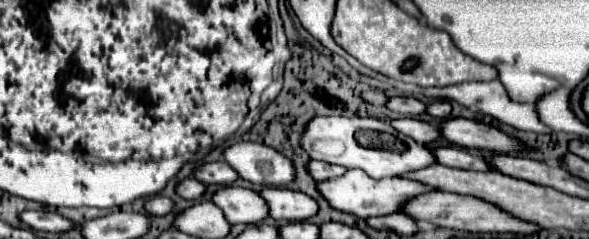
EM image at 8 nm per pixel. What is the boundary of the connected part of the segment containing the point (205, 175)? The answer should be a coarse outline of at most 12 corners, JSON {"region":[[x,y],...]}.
{"region":[[206,163],[194,177],[206,185],[234,185],[240,175],[226,163]]}

